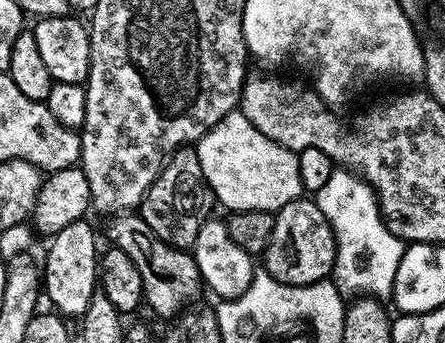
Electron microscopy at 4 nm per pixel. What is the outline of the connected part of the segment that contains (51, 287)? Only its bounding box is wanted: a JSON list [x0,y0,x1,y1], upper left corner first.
[43,219,99,319]

